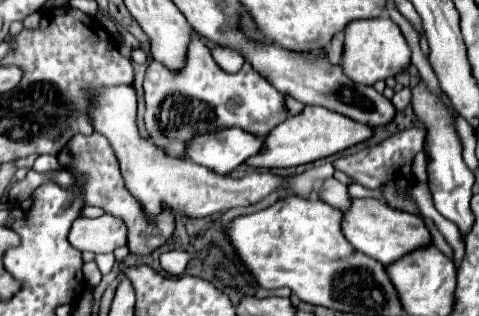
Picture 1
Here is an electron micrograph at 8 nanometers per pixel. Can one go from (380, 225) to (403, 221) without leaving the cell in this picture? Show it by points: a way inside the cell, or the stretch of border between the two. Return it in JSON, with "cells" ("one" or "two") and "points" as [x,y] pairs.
{"cells":"one","points":[[392,223]]}

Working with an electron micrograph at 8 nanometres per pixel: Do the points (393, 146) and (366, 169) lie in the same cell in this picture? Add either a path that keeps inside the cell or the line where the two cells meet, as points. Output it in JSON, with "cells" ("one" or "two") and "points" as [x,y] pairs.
{"cells":"one","points":[[386,160],[383,172]]}

